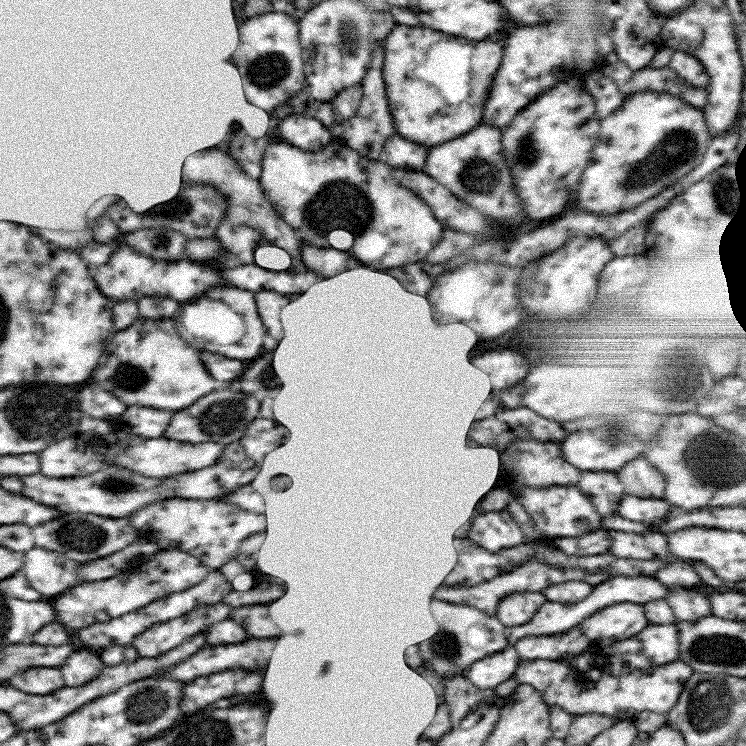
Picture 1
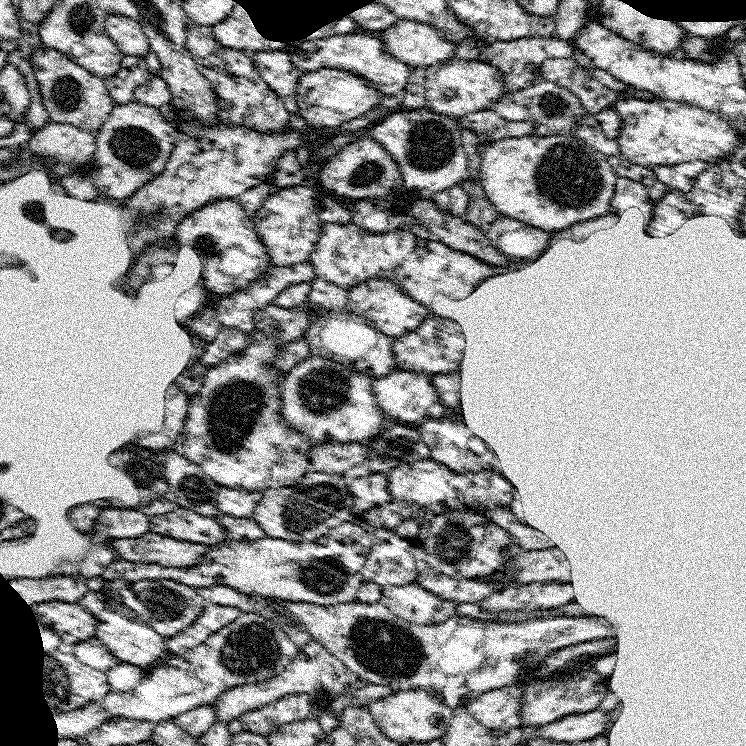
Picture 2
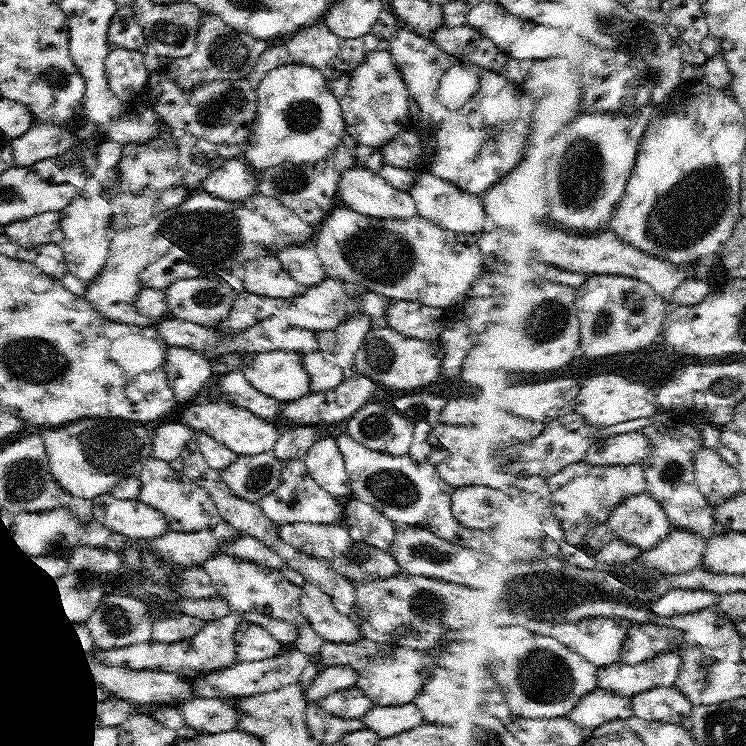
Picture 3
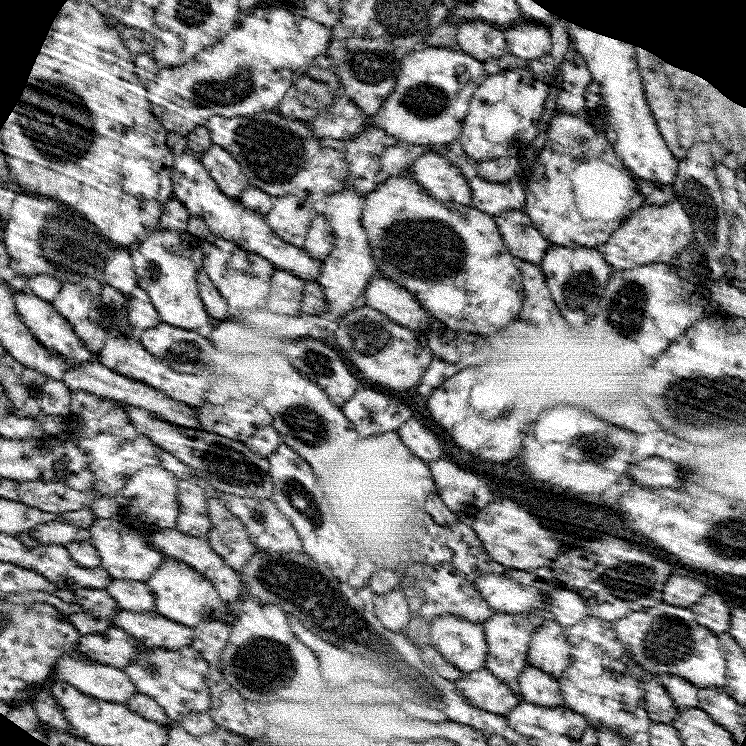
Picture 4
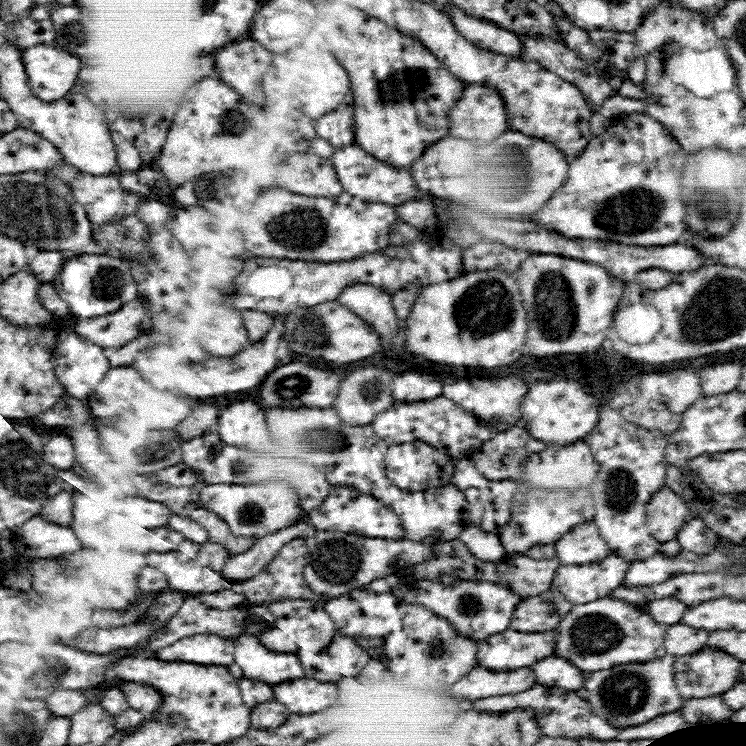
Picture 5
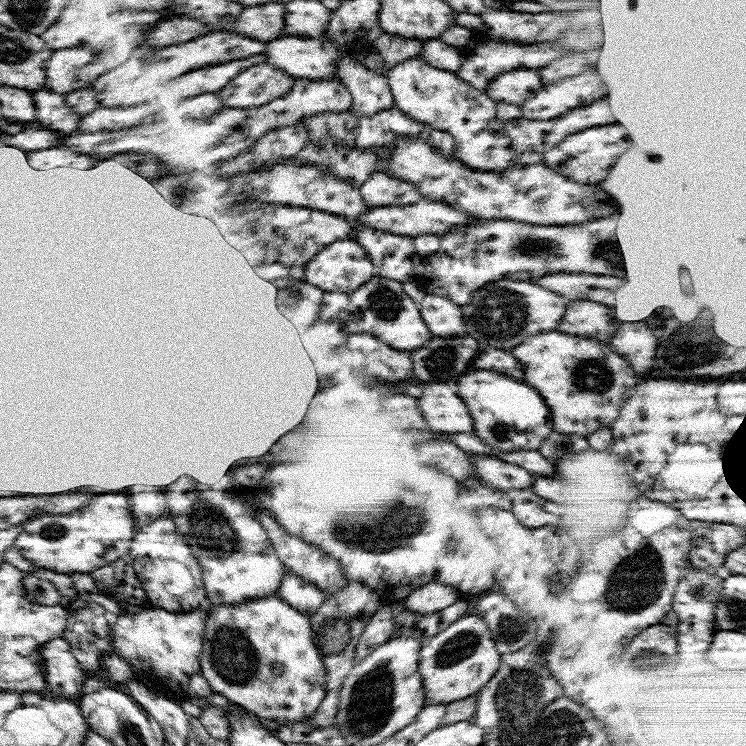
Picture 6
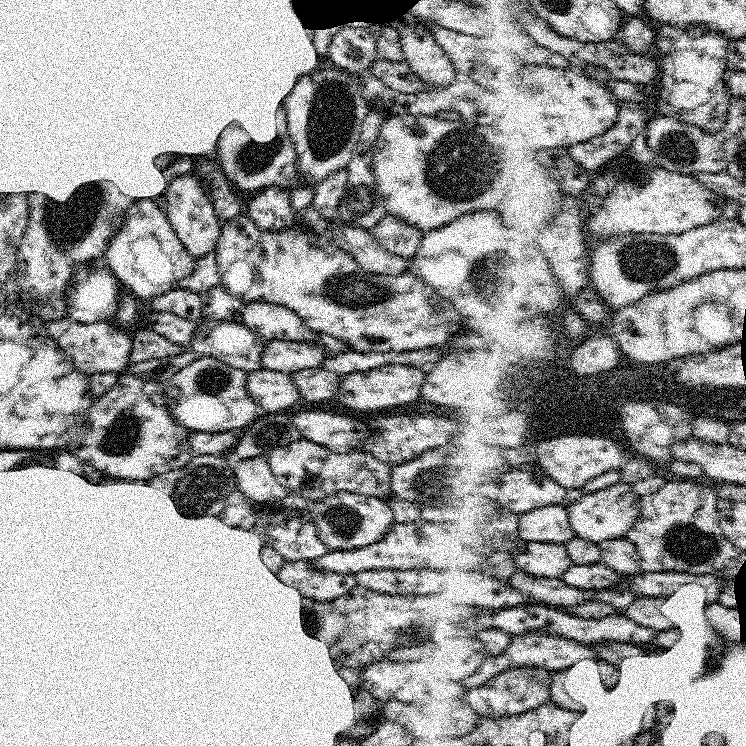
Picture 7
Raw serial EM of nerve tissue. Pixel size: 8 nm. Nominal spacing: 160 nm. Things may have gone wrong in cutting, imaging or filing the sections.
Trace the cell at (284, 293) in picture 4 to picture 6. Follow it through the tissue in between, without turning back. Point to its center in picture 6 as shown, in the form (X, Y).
(444, 410)

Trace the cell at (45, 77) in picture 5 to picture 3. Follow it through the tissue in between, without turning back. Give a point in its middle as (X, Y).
(127, 72)

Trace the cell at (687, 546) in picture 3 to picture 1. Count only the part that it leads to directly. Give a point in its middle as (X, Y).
(653, 546)

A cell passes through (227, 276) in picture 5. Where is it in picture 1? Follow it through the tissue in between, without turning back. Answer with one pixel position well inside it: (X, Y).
(237, 242)

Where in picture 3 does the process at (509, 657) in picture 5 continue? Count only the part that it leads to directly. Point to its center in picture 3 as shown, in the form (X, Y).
(631, 680)

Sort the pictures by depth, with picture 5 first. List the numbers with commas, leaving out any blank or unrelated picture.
5, 3, 4, 1, 6, 7, 2

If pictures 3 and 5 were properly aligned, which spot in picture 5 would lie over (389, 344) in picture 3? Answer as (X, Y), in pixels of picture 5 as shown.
(332, 314)

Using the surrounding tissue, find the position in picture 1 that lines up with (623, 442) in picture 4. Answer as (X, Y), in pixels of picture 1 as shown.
(587, 262)

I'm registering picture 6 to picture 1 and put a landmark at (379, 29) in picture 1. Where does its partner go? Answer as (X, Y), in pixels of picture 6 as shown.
(335, 722)

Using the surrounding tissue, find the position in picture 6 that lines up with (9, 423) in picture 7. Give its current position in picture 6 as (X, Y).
(686, 413)

